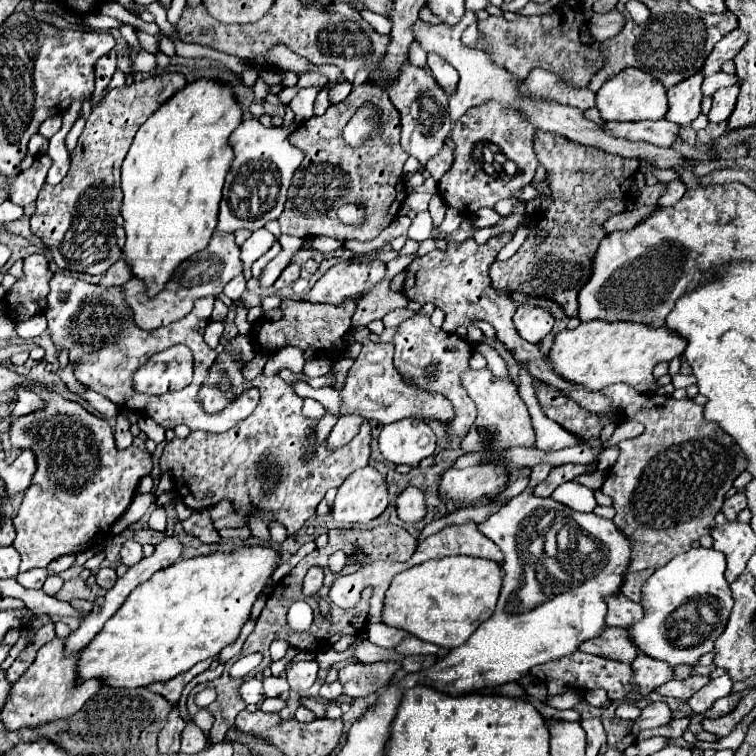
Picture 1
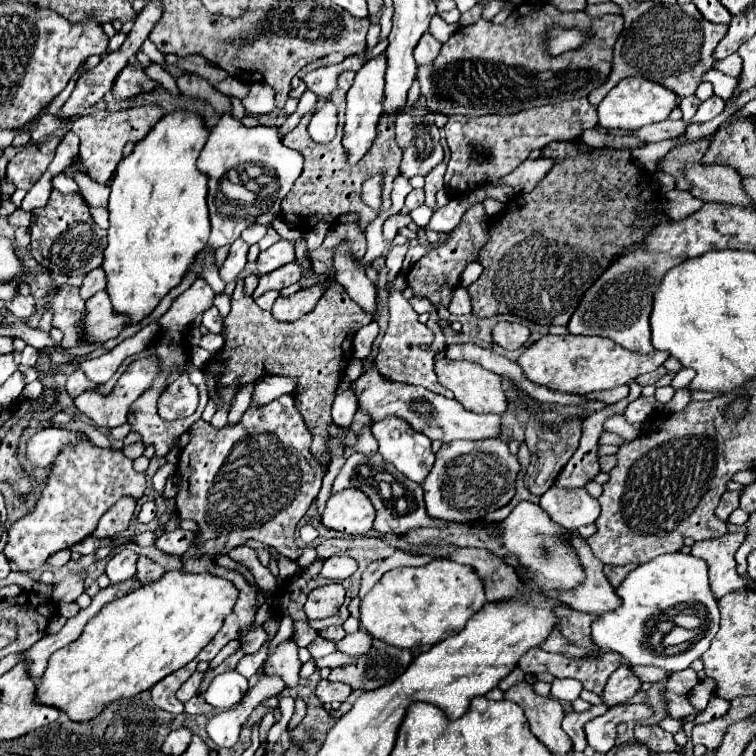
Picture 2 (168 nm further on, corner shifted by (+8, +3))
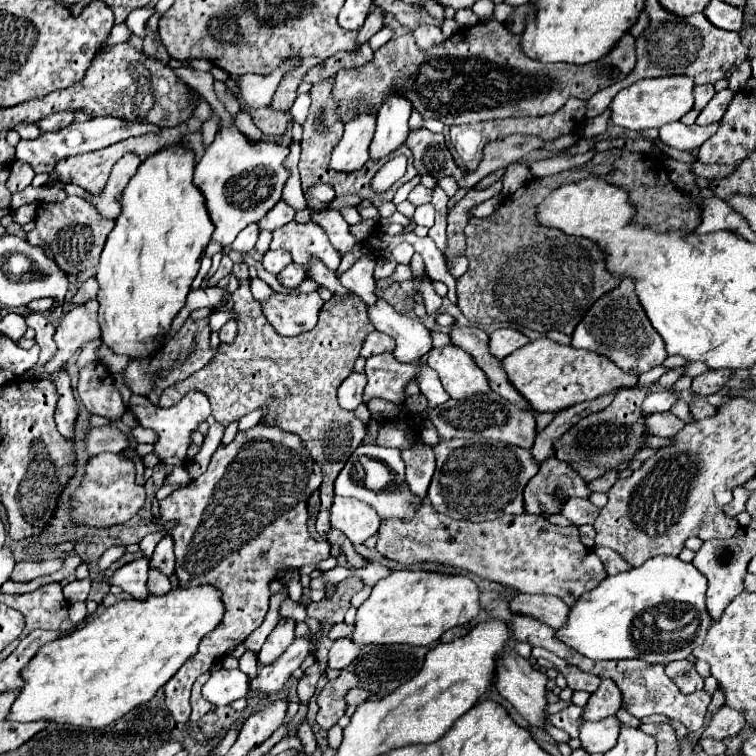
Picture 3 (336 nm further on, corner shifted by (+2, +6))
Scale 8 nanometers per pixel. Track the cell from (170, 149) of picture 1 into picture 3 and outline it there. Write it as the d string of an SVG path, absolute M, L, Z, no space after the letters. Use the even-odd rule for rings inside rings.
M178 143L174 147L160 149L142 161L122 191L122 213L106 239L96 271L96 279L100 283L98 321L102 327L102 341L116 353L124 353L128 357L152 355L162 337L168 333L174 315L186 303L190 283L200 269L202 253L214 233L214 225L206 209L206 199L192 181L194 167L196 153L184 143Z

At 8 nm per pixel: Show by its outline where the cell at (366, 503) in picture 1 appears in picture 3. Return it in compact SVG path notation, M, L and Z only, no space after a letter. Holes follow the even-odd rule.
M334 497L330 523L332 527L340 529L352 543L364 543L380 527L376 511L354 497Z

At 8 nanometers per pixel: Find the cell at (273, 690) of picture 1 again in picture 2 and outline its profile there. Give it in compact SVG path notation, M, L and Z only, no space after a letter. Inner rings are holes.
M270 711L264 716L260 724L260 728L259 728L260 743L261 745L264 746L264 748L266 748L266 750L268 750L267 735L270 728L274 725L275 722L276 721L274 719L273 712Z

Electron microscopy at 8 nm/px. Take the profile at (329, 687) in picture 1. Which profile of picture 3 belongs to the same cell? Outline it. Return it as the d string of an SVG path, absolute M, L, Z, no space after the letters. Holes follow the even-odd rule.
M356 687L356 689L350 689L350 691L346 693L346 697L344 697L344 699L346 699L346 703L348 703L348 705L358 707L360 703L364 703L364 701L368 699L368 695L370 695L368 691L364 691L364 689L358 689L358 687Z

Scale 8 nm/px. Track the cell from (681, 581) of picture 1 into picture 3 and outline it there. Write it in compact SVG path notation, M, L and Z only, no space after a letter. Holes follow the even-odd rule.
M658 555L648 559L644 565L634 567L626 573L618 573L614 577L606 577L604 583L600 583L600 589L586 593L570 611L570 621L566 627L558 629L558 637L566 641L566 645L574 647L576 651L580 651L582 655L590 657L590 659L644 659L646 663L668 663L674 659L688 659L692 655L692 651L696 647L700 647L706 639L706 633L710 629L710 613L706 609L706 589L708 589L708 579L692 565L692 563L684 563L678 557L672 555ZM646 615L652 615L652 625L658 631L674 631L680 629L684 625L688 625L694 617L700 617L700 629L696 631L696 637L692 639L692 643L672 649L672 651L662 651L662 653L640 653L638 651L638 643L634 639L634 629L636 623Z

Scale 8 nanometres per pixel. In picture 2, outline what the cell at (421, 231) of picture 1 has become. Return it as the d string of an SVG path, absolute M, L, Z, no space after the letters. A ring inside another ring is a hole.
M408 242L402 246L394 246L392 252L386 258L386 266L388 266L388 280L386 280L386 290L388 290L388 310L390 310L390 322L388 322L388 330L378 346L378 354L374 358L374 366L378 368L378 372L382 376L386 376L386 380L394 380L394 382L404 382L404 384L414 384L414 386L424 386L434 394L452 398L452 392L448 388L444 388L436 374L434 374L434 352L432 350L422 350L422 346L430 346L434 340L434 334L428 326L418 322L418 314L412 310L410 302L402 296L402 292L394 290L394 280L398 276L398 272L402 270L402 258L408 252Z

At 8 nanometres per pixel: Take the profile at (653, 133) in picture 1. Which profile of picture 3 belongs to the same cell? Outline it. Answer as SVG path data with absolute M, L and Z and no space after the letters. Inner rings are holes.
M672 121L662 125L662 143L676 147L680 151L690 151L700 147L706 139L710 139L720 129L720 123L712 123L706 127L700 125L684 125L682 121Z

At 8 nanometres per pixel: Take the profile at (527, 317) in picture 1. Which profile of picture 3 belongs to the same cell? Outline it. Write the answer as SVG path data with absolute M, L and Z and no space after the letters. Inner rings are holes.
M510 327L496 329L490 335L490 351L494 357L500 357L500 359L512 355L520 347L524 347L526 343L528 343L528 337L516 329L510 329Z

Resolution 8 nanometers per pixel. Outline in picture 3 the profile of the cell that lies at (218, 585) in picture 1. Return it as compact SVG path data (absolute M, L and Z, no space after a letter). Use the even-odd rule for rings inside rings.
M212 585L198 587L174 587L166 595L148 595L146 599L122 599L106 609L104 615L90 621L84 629L72 631L68 637L56 639L30 661L22 677L26 685L22 687L18 699L12 703L8 719L12 721L38 721L50 719L56 723L70 723L76 727L104 727L126 715L136 705L146 703L156 695L156 691L186 663L196 651L200 641L214 631L224 619L226 607L222 603L220 589Z

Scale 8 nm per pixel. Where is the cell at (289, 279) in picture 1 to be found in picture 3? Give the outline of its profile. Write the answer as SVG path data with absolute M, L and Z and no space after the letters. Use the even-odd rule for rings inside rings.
M290 263L288 267L284 267L282 273L278 273L278 281L288 289L294 289L296 285L300 285L304 281L304 277L306 277L304 267L300 267L296 263Z

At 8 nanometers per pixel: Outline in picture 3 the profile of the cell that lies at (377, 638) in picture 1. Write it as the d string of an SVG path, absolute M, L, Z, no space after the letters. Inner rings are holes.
M340 637L332 643L330 649L330 657L328 657L328 667L334 669L344 669L348 667L360 653L362 645L358 645L352 637Z

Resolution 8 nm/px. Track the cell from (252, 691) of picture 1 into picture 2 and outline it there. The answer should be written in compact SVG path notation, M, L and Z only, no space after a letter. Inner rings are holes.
M224 672L210 682L204 698L214 708L230 708L232 704L238 704L242 700L246 690L248 680L244 676L240 676L238 672Z

